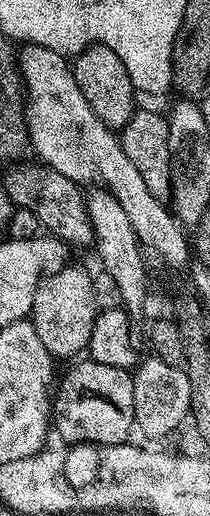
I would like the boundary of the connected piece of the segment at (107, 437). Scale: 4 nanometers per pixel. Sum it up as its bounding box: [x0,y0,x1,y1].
[53,358,135,446]

